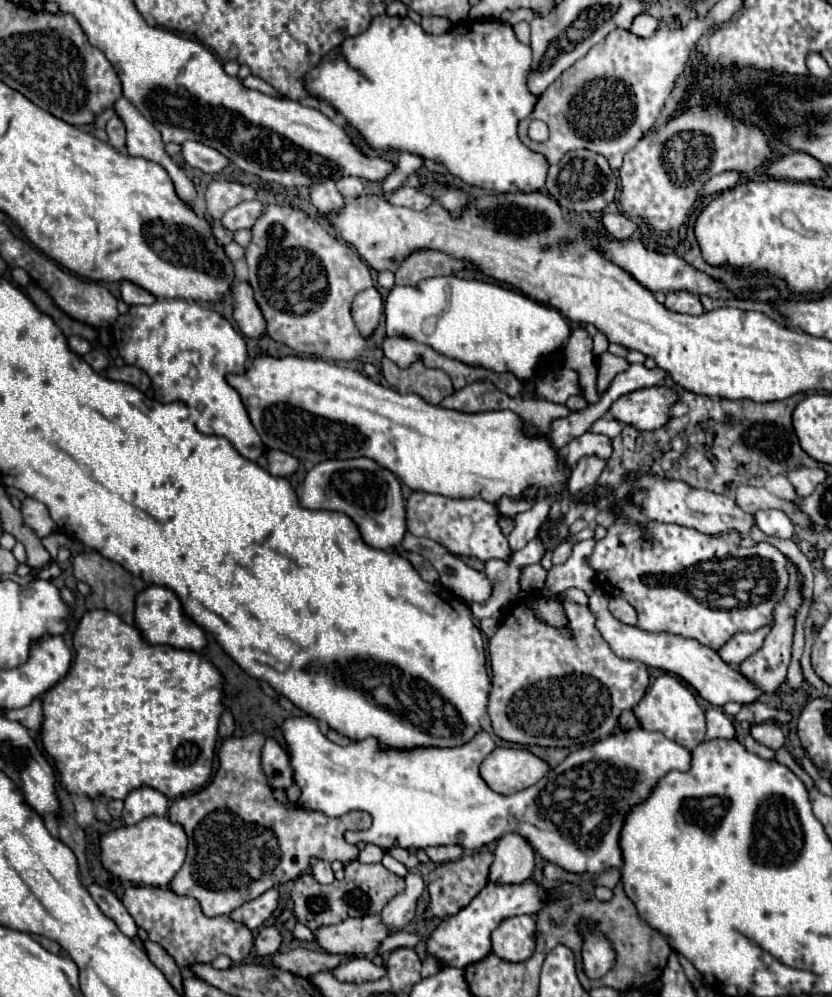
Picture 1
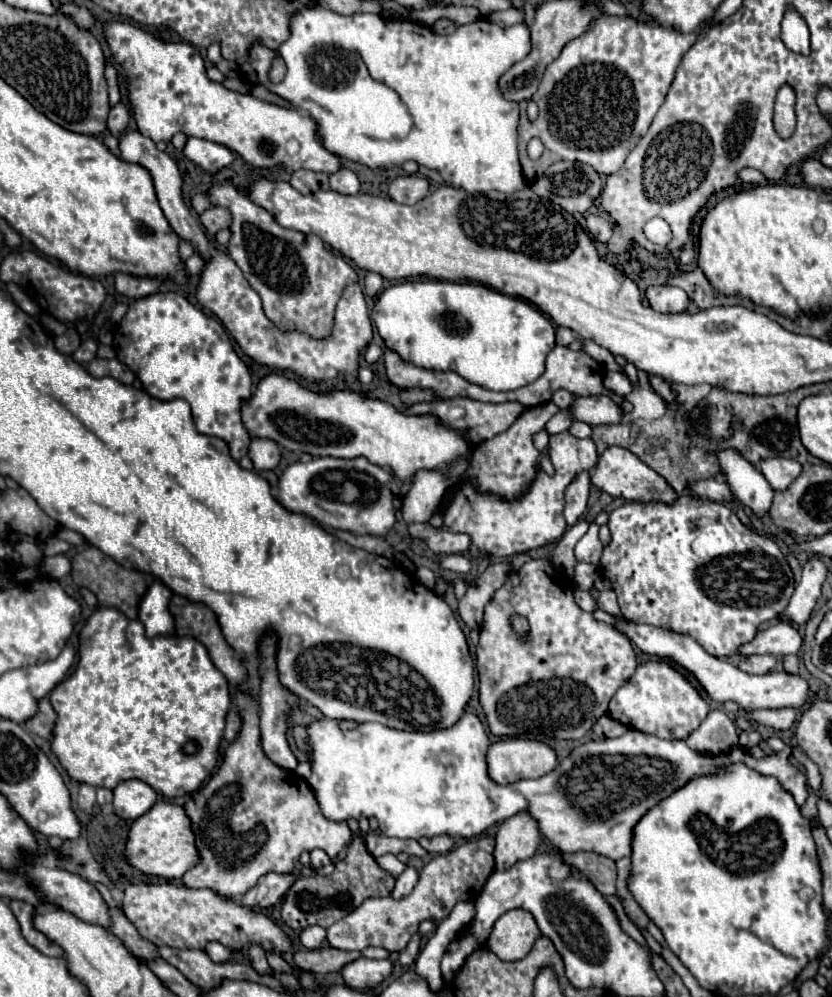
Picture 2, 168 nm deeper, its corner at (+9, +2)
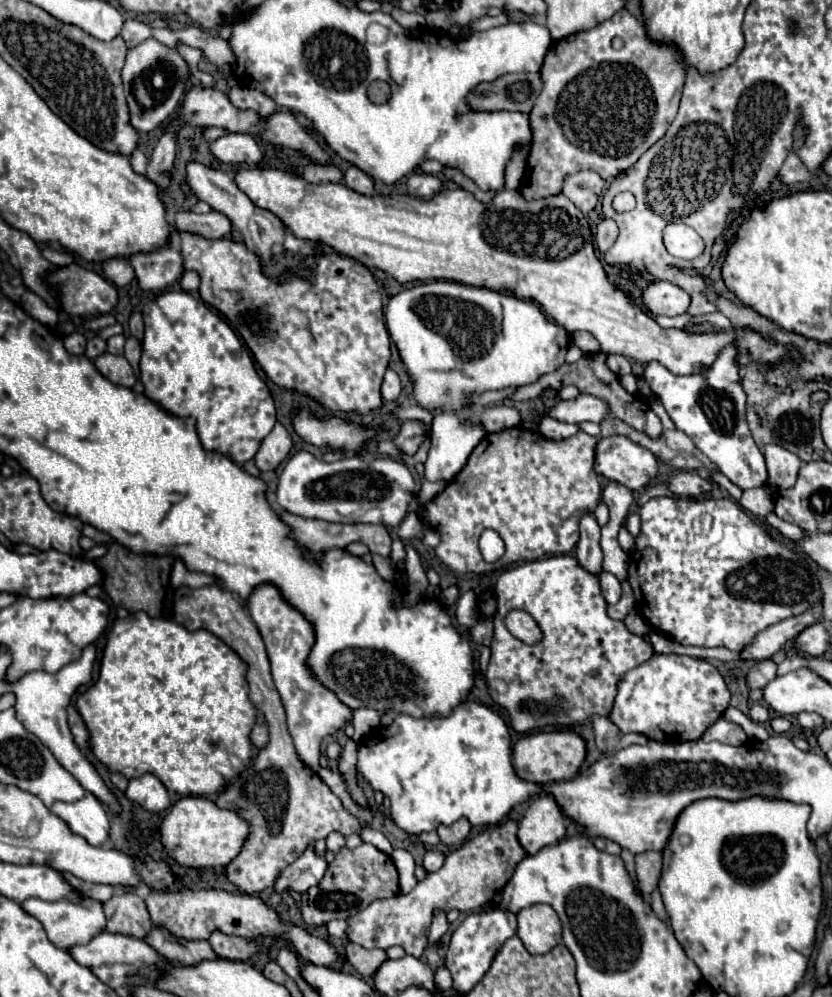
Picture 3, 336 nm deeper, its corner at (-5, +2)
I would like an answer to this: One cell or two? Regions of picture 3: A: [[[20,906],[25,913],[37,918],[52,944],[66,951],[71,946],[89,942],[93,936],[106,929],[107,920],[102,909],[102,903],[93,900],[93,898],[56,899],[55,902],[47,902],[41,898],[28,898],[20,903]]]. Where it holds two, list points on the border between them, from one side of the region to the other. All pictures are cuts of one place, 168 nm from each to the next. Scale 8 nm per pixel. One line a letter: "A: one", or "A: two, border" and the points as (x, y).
A: one

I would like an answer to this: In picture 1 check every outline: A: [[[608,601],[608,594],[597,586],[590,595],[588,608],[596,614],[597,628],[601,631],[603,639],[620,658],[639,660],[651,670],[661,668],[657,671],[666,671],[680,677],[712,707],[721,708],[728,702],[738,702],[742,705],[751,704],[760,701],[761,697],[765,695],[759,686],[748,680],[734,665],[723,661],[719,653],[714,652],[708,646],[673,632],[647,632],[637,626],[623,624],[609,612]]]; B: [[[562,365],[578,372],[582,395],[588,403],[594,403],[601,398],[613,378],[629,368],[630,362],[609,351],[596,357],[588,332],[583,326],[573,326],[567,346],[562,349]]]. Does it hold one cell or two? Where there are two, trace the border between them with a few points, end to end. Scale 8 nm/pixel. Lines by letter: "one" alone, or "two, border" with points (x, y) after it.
A: one
B: two, border (598, 357), (596, 361), (597, 375), (595, 386), (601, 393)

